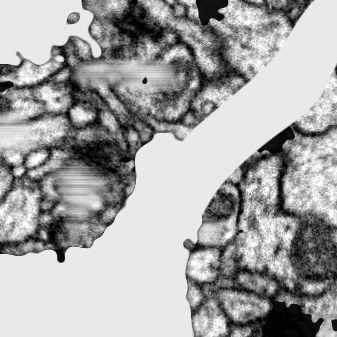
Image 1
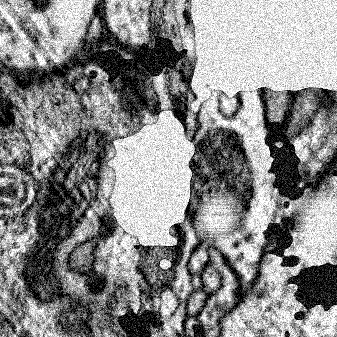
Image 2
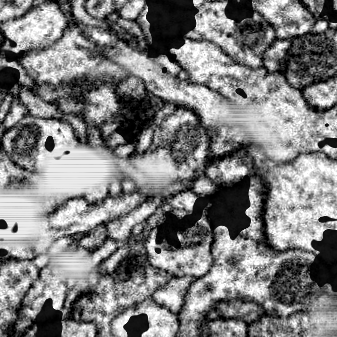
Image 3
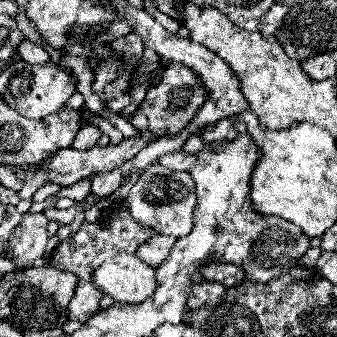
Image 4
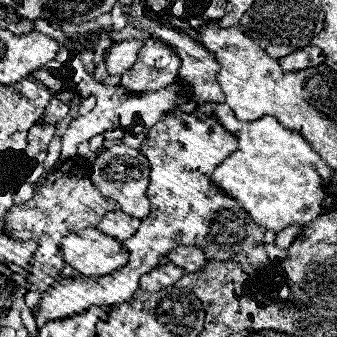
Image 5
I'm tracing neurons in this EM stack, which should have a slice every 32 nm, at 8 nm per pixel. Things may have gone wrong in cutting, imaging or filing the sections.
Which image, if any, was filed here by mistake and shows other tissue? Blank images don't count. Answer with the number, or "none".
2

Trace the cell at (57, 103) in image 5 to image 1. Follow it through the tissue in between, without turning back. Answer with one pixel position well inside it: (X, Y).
(82, 115)

